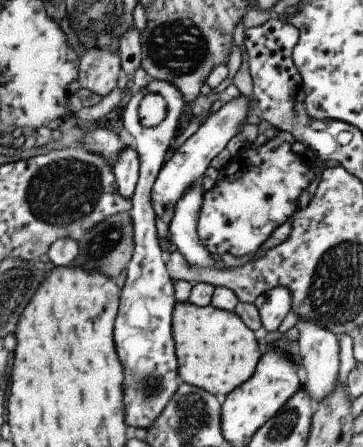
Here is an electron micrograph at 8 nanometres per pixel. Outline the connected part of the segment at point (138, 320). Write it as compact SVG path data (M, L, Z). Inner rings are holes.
M148 79L148 85L134 89L122 111L123 127L134 138L134 151L138 155L138 180L129 200L128 217L132 223L132 256L124 267L125 279L119 291L118 313L114 321L114 345L124 371L124 421L130 430L148 429L160 415L164 405L172 399L178 387L174 341L171 335L172 309L174 309L173 283L165 269L164 253L156 237L155 215L150 204L151 188L156 179L170 141L176 137L176 121L180 111L186 109L185 99L172 83ZM158 93L166 103L164 119L154 127L144 127L138 121L137 109L144 95Z

